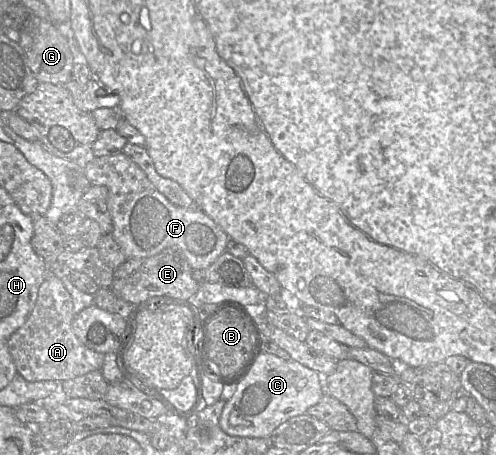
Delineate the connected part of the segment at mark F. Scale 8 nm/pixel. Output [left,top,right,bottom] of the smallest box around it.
[83,153,229,270]

